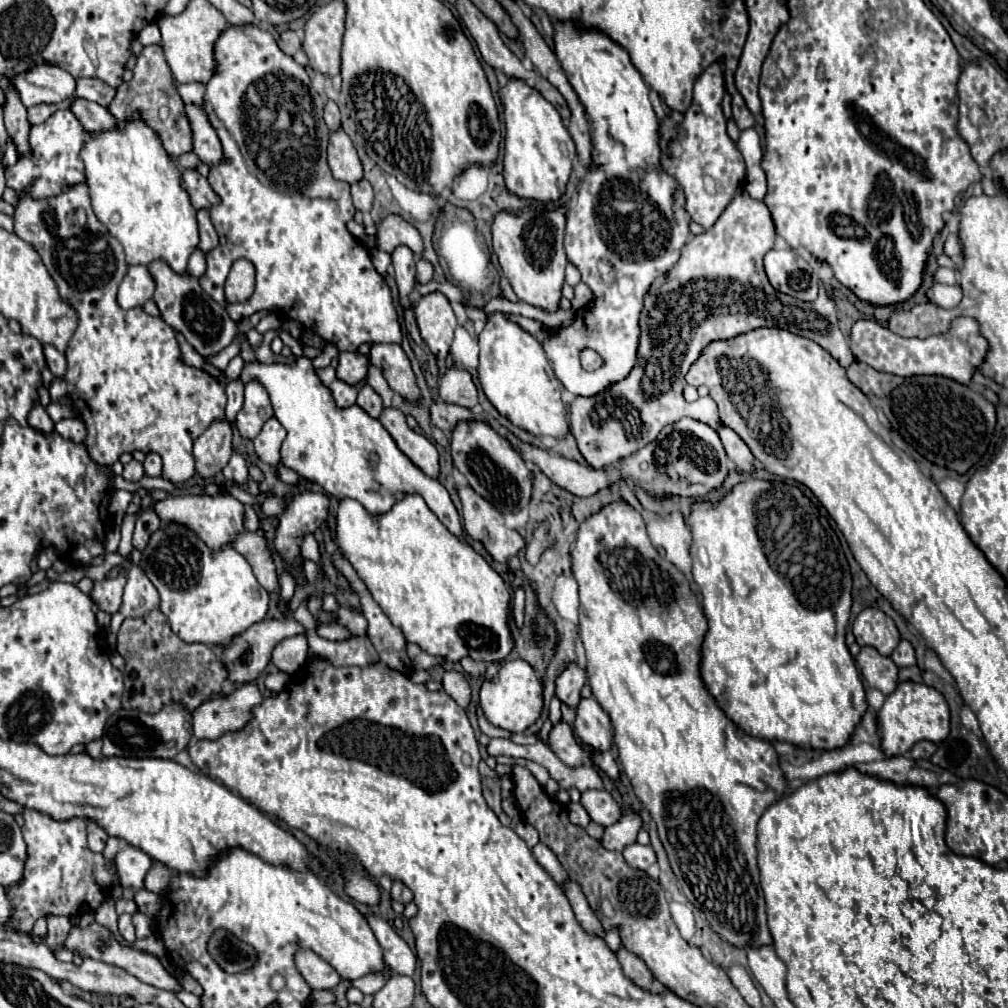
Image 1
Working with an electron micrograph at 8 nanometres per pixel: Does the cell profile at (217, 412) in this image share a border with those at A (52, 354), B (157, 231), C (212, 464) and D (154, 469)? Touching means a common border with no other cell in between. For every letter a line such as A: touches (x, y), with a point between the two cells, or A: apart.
A: touches (66, 368)
B: touches (105, 226)
C: touches (197, 438)
D: touches (160, 458)

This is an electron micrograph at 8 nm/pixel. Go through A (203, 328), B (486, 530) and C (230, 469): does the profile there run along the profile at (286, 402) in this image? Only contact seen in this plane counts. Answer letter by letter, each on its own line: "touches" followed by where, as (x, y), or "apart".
A: apart
B: touches (461, 526)
C: apart

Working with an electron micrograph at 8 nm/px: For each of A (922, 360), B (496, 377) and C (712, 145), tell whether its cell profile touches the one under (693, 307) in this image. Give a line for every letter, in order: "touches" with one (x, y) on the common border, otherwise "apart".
A: touches (850, 349)
B: touches (569, 418)
C: touches (724, 207)

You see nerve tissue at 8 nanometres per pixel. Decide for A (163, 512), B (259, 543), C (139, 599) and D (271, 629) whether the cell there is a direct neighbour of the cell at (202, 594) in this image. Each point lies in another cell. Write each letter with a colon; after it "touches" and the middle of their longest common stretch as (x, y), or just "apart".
A: touches (196, 535)
B: touches (250, 566)
C: touches (150, 582)
D: touches (241, 634)

